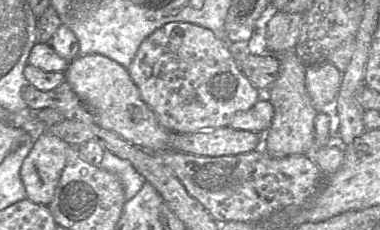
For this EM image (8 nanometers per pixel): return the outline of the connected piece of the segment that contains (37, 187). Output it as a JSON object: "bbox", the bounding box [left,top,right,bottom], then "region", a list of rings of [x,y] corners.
{"bbox":[20,131,70,206],"region":[[[48,131],[36,136],[20,168],[27,199],[38,205],[48,206],[51,203],[66,165],[70,146]]]}

